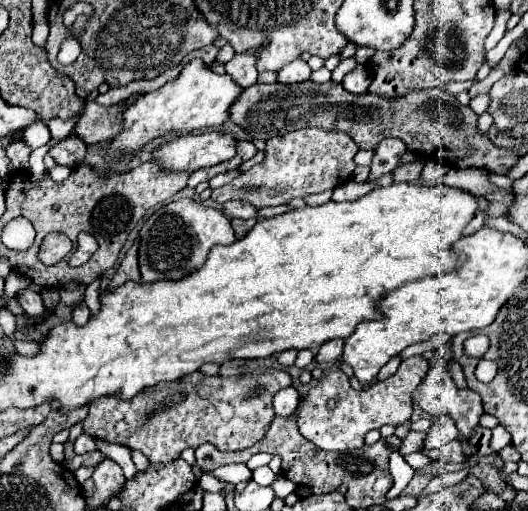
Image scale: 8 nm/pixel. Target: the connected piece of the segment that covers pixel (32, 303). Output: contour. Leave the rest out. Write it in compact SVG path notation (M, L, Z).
M28 289L20 291L20 305L32 317L40 317L44 313L44 303L42 303L40 293L34 293L34 291L28 291Z

